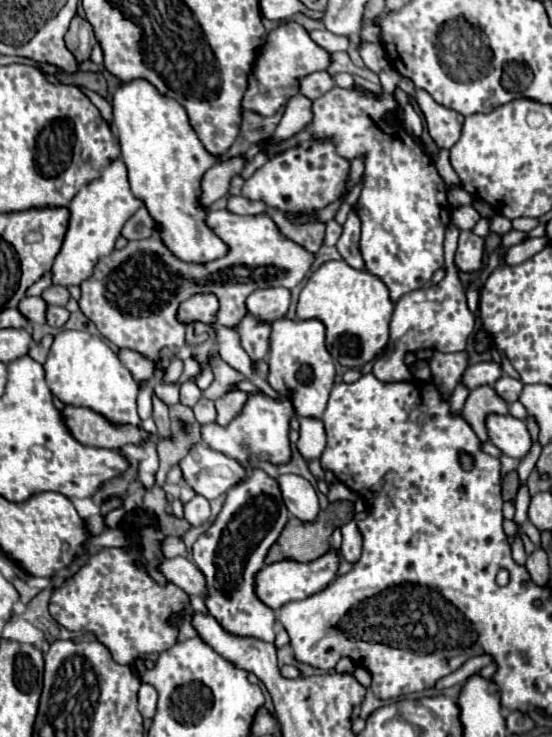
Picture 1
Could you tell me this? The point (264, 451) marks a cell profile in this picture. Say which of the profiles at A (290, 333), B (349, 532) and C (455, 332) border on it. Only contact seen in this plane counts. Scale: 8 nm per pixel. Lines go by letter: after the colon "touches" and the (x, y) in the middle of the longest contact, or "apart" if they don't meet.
A: touches (291, 403)
B: apart
C: apart

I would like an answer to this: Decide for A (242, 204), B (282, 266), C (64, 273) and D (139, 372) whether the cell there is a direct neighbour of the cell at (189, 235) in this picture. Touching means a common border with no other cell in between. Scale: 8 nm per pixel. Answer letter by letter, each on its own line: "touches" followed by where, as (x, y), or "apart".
A: apart
B: touches (197, 263)
C: touches (129, 183)
D: apart

